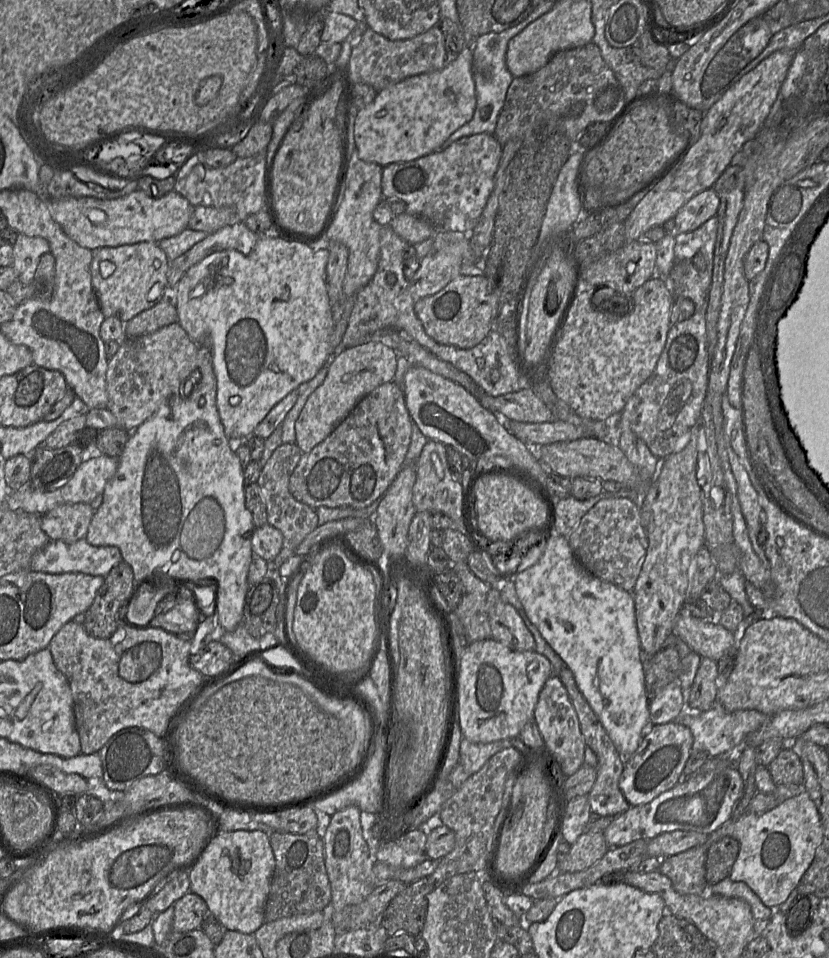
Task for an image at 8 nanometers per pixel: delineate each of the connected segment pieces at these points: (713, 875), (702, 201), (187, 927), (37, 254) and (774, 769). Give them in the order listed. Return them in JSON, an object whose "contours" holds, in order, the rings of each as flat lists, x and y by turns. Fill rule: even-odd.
{"contours":[[[727,836,709,847,705,861,707,886,712,886,730,875,738,857,739,848,739,842]],[[713,188,706,189,686,202,672,219,673,231,685,233,716,216,720,200]],[[190,891,177,900,173,906,173,933,200,929,209,912,206,902,199,895]],[[18,234,13,248,12,267,17,273,17,279,23,284,30,284,43,254,50,252,47,240,41,237,30,237]],[[786,746,767,768,776,785,803,784,804,771,801,759,790,746]]]}

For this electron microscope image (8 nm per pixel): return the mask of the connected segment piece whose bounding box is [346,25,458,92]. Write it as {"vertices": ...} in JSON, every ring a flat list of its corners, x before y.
{"vertices":[[439,25,406,40,390,40,368,27,352,49,347,79,352,90,353,84,364,83,378,92,408,77,442,70,457,56,447,47]]}

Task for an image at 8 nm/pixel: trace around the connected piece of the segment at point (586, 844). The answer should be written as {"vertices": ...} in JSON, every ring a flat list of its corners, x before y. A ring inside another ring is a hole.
{"vertices":[[583,832,571,845,565,860,558,863,557,871,583,871,599,861,609,848,603,832]]}

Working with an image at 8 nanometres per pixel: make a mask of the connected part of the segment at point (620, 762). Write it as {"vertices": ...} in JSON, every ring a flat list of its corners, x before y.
{"vertices":[[565,666,559,672,558,677,567,689,570,700,577,713,585,744,595,752,598,759,598,765,596,767,597,778,587,795,591,811,600,816,617,816,631,807,619,788,619,779,623,772,625,759,619,754,599,717,581,693,572,671]]}

